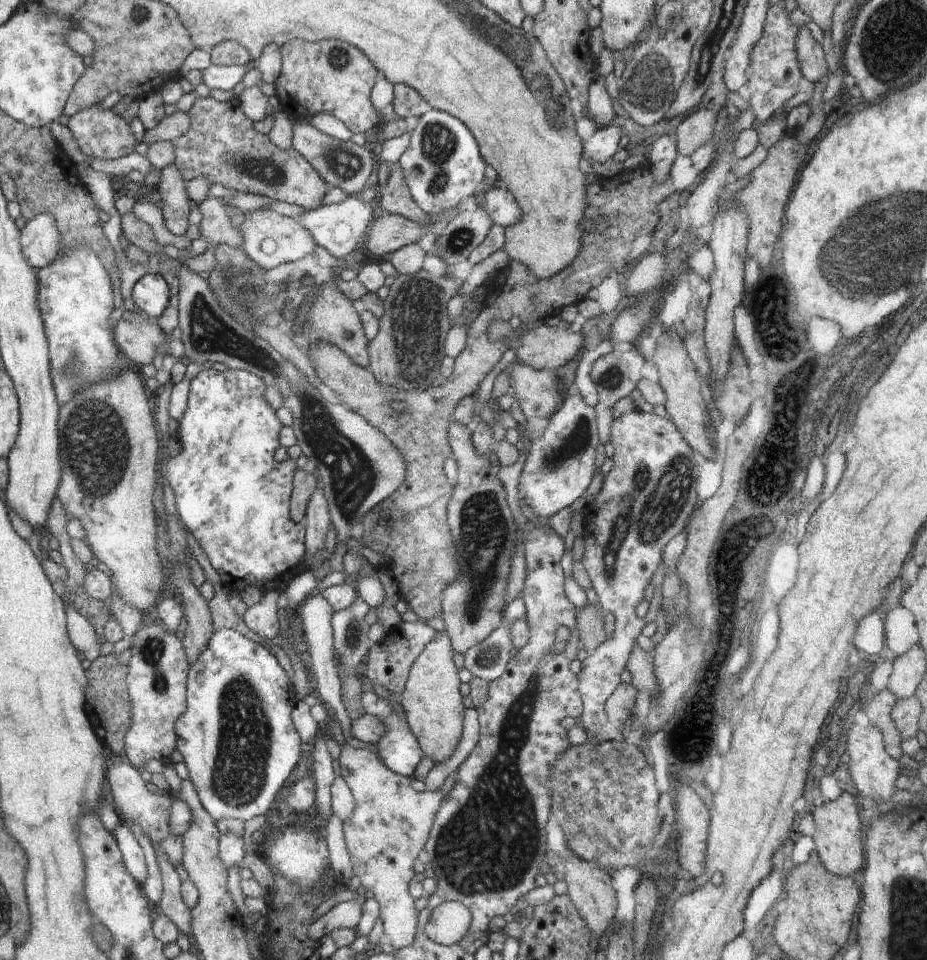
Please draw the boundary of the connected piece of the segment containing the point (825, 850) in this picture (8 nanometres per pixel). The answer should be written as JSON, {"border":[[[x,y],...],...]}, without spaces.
{"border":[[[843,792],[837,800],[810,808],[816,824],[816,831],[812,834],[816,845],[815,852],[826,871],[838,877],[852,878],[865,862],[864,835],[861,832],[862,822],[858,816],[857,805],[856,798]]]}

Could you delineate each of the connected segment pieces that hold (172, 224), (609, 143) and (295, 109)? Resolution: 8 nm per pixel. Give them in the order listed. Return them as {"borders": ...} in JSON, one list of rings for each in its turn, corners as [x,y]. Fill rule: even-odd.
{"borders":[[[[172,164],[161,171],[158,191],[161,200],[158,205],[165,221],[166,229],[175,237],[183,239],[188,231],[189,213],[193,203],[186,192],[185,181]]],[[[609,125],[598,129],[597,132],[586,143],[583,143],[582,157],[588,164],[602,164],[610,160],[624,145],[624,133],[622,128]]],[[[297,39],[280,47],[280,76],[274,88],[283,111],[298,120],[309,121],[316,114],[330,114],[353,134],[366,133],[380,120],[371,102],[371,93],[379,71],[358,48],[339,39],[308,43]]]]}

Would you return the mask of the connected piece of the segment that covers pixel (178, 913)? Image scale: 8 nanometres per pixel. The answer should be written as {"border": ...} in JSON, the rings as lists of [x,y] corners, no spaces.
{"border":[[[154,848],[154,852],[158,868],[162,874],[162,882],[164,883],[164,893],[159,906],[162,913],[176,924],[180,934],[186,934],[190,937],[191,909],[181,898],[180,876],[176,872],[174,864],[158,848]]]}

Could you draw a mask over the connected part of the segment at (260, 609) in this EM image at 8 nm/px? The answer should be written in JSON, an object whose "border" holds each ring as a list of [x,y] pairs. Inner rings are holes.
{"border":[[[264,591],[262,601],[246,610],[243,620],[248,629],[267,640],[279,636],[279,591]]]}

